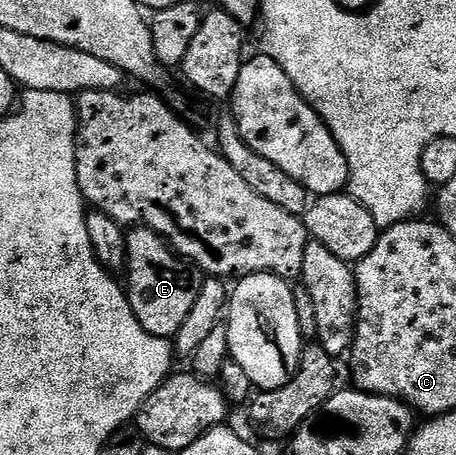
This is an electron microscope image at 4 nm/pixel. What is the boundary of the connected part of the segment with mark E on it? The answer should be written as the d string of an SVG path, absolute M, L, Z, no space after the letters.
M137 225L131 228L126 235L127 275L128 283L126 282L126 290L128 300L130 301L130 309L134 309L134 317L138 317L142 329L146 329L146 333L150 333L154 337L162 337L163 339L175 337L178 329L182 329L182 324L185 323L194 301L198 298L202 282L201 272L193 269L185 260L181 259L169 247L167 241L164 240L164 236L154 233L149 227Z

